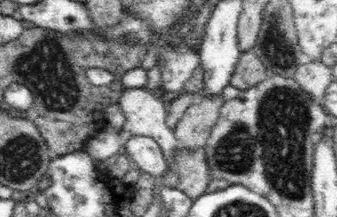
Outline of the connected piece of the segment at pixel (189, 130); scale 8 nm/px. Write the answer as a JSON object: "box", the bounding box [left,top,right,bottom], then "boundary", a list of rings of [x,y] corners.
{"box":[174,95,224,151],"boundary":[[[207,95],[191,104],[174,129],[178,148],[194,151],[206,146],[210,130],[220,115],[224,97]]]}

